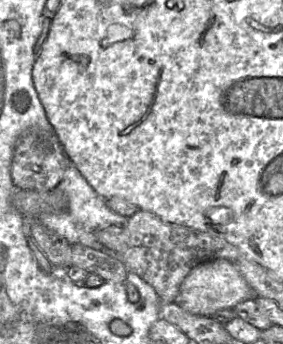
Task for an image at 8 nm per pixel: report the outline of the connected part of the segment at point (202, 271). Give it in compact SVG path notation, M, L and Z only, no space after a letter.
M212 259L195 266L184 278L175 302L189 313L211 316L224 309L232 309L247 299L255 299L254 291L248 285L237 267L226 259Z

